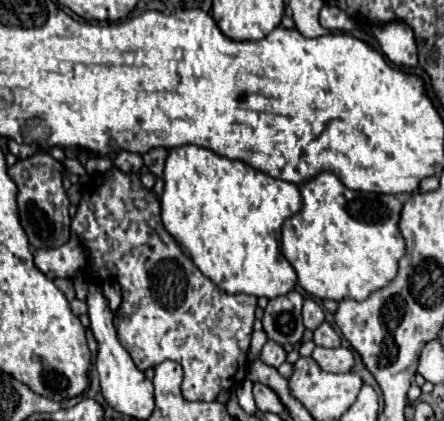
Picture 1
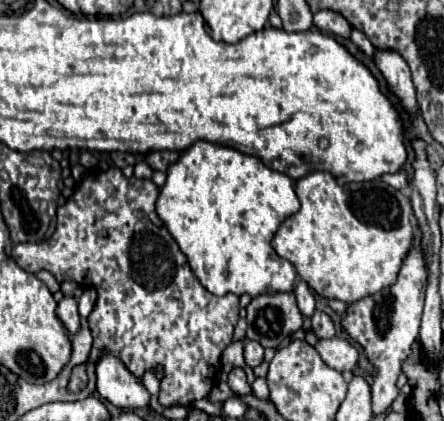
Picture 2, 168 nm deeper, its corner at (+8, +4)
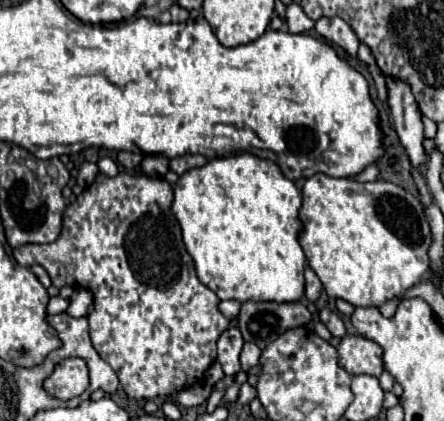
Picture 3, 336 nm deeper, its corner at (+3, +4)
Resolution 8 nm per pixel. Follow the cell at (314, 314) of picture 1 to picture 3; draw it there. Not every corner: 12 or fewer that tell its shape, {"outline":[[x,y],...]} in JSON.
{"outline":[[305,267],[305,297],[317,301],[321,281],[315,271]]}

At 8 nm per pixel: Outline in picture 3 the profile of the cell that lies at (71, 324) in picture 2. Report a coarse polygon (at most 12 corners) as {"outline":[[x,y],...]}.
{"outline":[[51,297],[47,303],[49,315],[63,313],[69,305],[63,297]]}

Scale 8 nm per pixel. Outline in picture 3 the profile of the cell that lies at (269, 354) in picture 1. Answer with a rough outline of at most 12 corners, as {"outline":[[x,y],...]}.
{"outline":[[253,343],[241,349],[241,369],[249,371],[259,363],[261,349]]}

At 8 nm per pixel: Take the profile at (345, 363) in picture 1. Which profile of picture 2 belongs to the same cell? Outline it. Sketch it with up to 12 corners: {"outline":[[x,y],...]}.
{"outline":[[338,337],[320,339],[314,349],[328,367],[352,371],[358,351]]}

